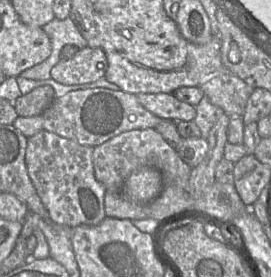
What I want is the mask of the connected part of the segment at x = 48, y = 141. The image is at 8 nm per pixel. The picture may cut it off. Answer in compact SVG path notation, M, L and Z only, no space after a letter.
M41 130L27 138L25 162L28 175L52 223L76 227L94 226L105 217L105 187L94 175L90 146L80 145L55 133Z

